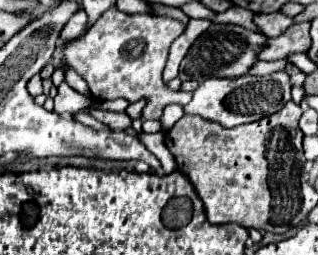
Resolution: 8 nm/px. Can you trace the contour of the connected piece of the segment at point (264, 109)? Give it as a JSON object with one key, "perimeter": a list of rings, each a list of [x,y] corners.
{"perimeter":[[[284,71],[272,73],[268,77],[244,75],[244,77],[236,77],[236,79],[206,79],[194,91],[194,97],[184,107],[184,113],[198,115],[202,119],[220,123],[224,127],[236,127],[236,125],[258,121],[262,117],[268,117],[268,115],[280,111],[290,101],[290,89],[292,89],[290,77]]]}

